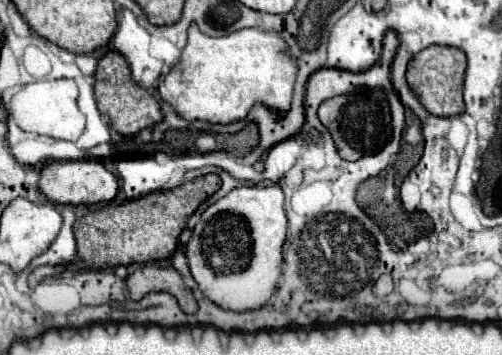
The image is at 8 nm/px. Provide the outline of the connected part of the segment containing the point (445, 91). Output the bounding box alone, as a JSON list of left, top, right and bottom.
[407,45,467,117]

